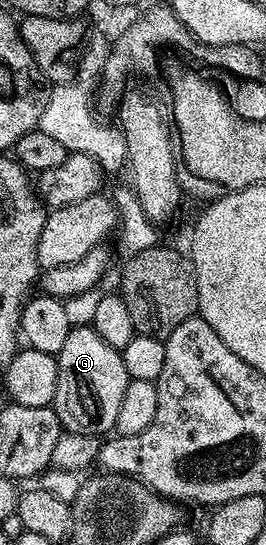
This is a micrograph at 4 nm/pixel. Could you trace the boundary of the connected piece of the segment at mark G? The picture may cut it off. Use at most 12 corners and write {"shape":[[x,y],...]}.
{"shape":[[91,326],[56,356],[54,407],[67,431],[115,429],[130,379]]}

